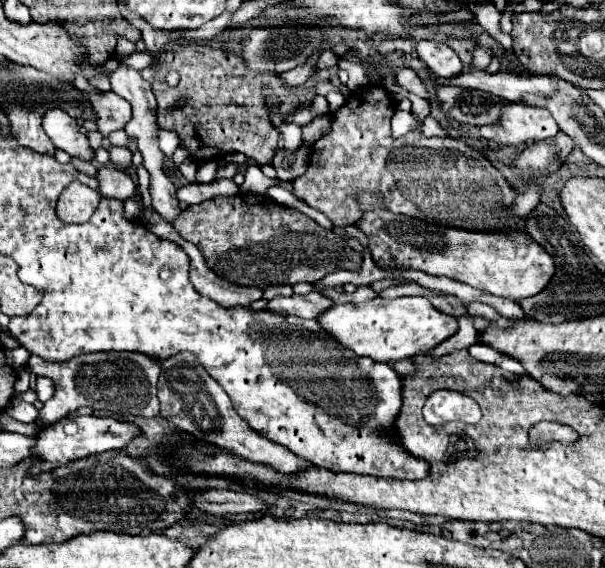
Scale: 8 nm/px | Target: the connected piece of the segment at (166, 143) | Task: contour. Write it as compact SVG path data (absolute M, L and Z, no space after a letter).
M158 129L160 133L160 149L164 151L166 157L170 157L174 153L174 149L180 145L178 133L176 131L166 131L166 129Z

